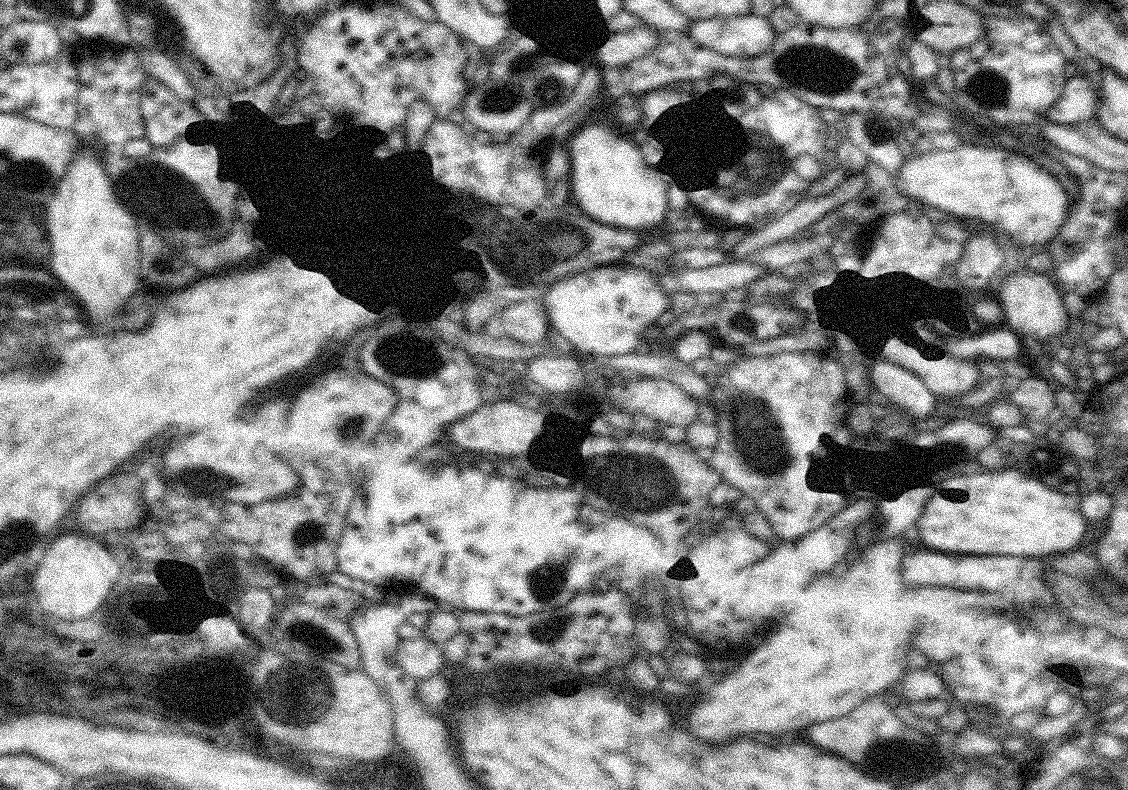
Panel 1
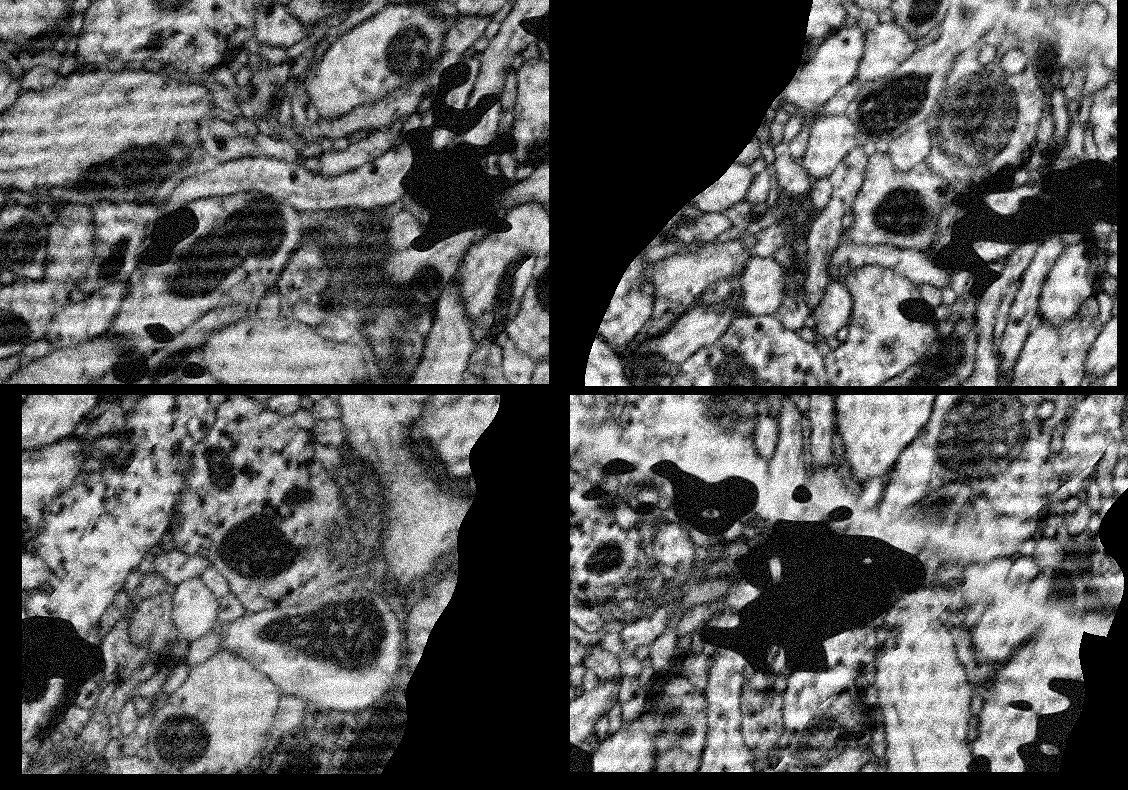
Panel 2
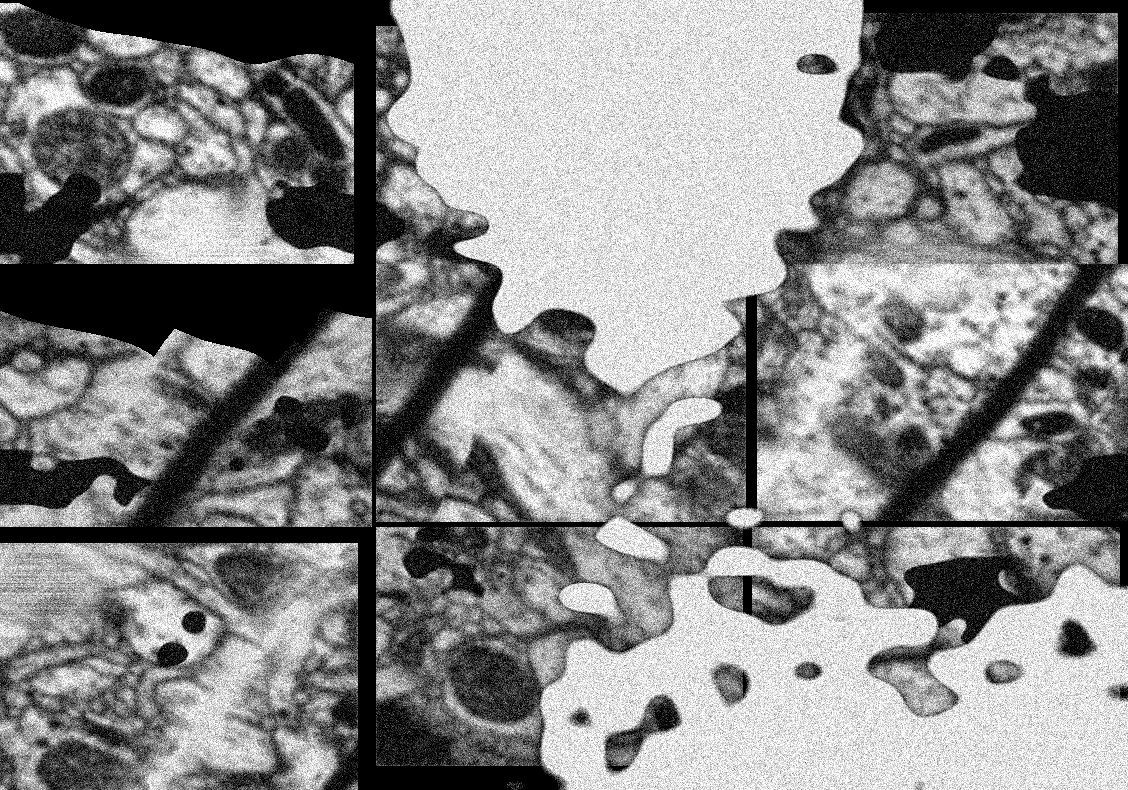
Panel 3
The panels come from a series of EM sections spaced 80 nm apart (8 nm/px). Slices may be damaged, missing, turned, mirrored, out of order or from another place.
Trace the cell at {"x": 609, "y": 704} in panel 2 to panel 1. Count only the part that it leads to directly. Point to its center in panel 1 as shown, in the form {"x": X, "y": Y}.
{"x": 560, "y": 375}

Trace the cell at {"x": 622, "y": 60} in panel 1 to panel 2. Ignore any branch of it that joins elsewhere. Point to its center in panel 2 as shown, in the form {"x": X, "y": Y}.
{"x": 831, "y": 137}

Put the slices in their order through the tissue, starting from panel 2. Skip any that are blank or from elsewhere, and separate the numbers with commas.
2, 3, 1

